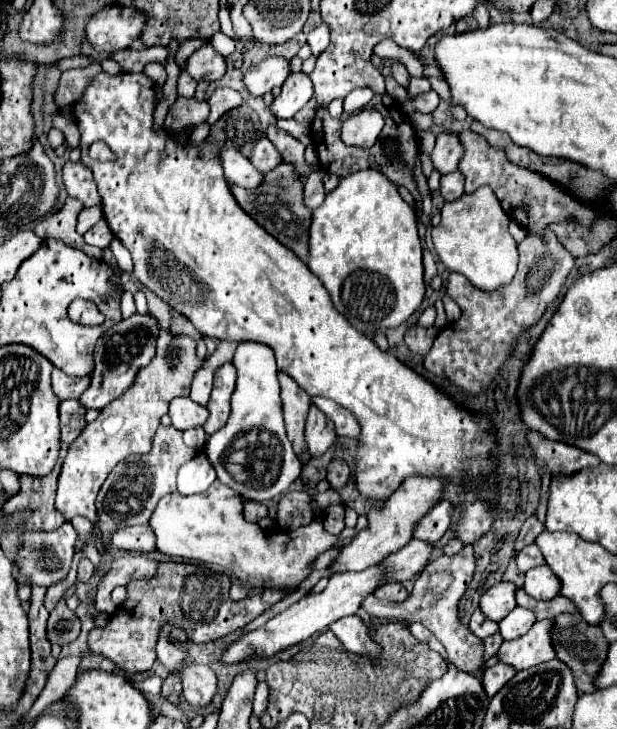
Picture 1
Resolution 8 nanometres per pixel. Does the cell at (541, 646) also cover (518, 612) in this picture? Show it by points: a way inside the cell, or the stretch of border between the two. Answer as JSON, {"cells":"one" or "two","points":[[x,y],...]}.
{"cells":"two","points":[[504,640],[512,641],[518,639],[519,637],[522,637],[523,635],[525,635],[525,633],[529,632],[529,629],[533,627],[536,621]]}

